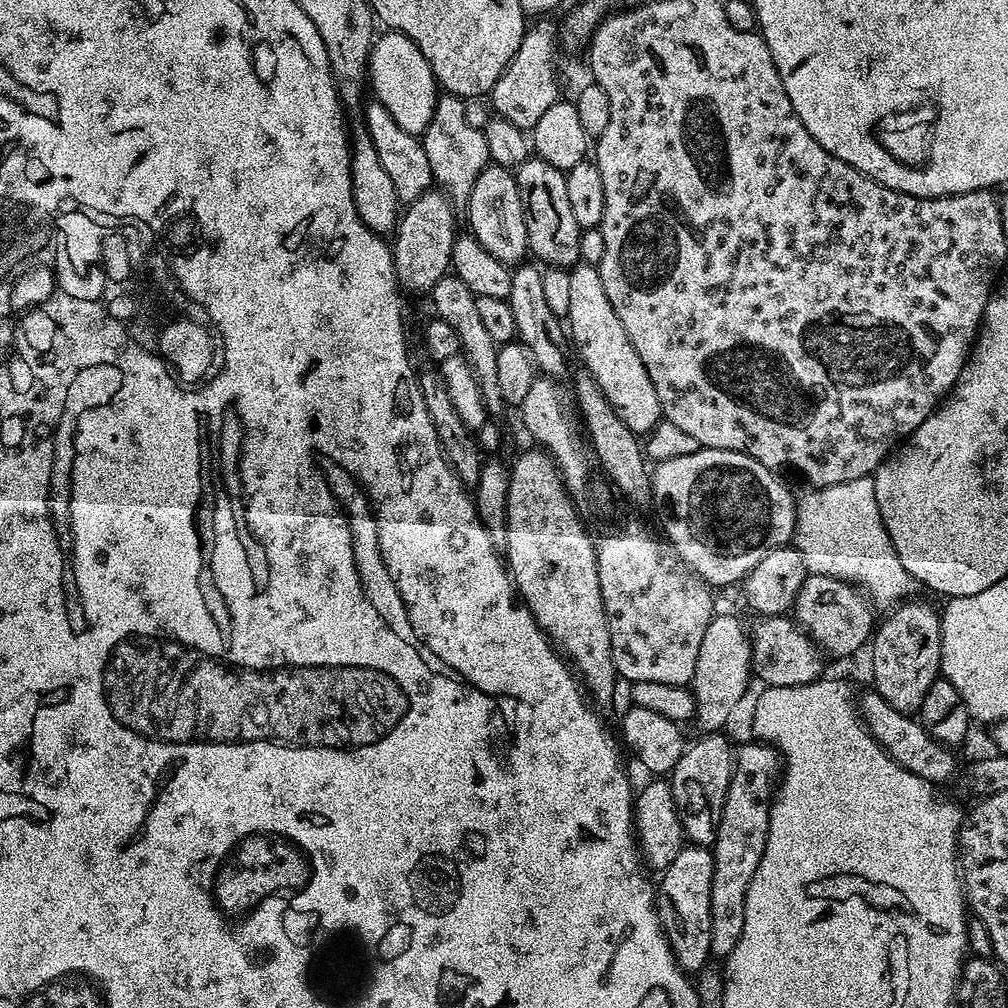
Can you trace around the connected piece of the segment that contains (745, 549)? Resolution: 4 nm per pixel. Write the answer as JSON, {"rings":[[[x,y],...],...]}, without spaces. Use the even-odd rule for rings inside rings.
{"rings":[[[699,448],[694,454],[682,458],[661,460],[651,469],[652,502],[660,515],[660,524],[672,543],[672,548],[685,560],[705,584],[713,589],[739,585],[770,554],[770,550],[785,547],[796,534],[796,505],[789,485],[776,473],[766,470],[762,462],[734,450]]]}

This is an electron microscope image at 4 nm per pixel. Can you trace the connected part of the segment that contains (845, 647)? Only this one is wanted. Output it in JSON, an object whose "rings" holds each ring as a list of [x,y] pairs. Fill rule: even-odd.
{"rings":[[[808,575],[794,605],[794,619],[805,634],[815,642],[821,653],[832,656],[852,656],[873,638],[873,605],[857,585],[829,576]]]}

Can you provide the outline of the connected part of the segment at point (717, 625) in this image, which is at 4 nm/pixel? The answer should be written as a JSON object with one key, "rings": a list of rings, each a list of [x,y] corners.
{"rings":[[[713,615],[702,646],[698,646],[698,662],[694,662],[694,674],[690,681],[692,697],[696,699],[697,724],[704,734],[716,734],[732,716],[732,711],[740,704],[740,699],[748,692],[748,679],[753,679],[752,638],[746,624],[736,616]]]}

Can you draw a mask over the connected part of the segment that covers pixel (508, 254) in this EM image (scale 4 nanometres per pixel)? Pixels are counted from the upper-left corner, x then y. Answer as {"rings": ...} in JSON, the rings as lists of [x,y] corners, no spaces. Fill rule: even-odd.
{"rings":[[[488,163],[478,174],[478,182],[474,182],[474,190],[470,190],[470,198],[466,205],[470,235],[498,262],[509,266],[519,266],[525,263],[529,255],[528,235],[524,221],[524,207],[520,197],[520,188],[511,168],[503,168],[494,163]]]}

